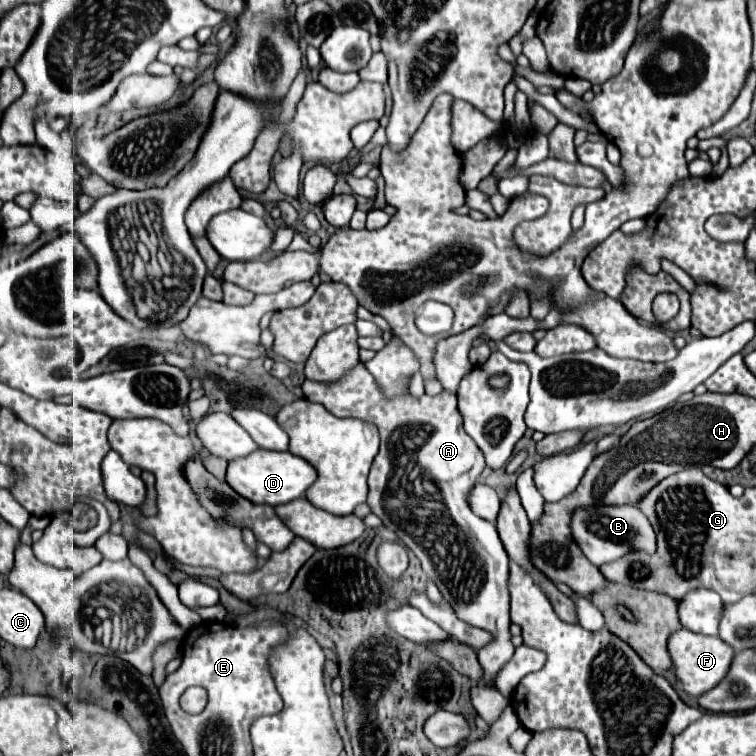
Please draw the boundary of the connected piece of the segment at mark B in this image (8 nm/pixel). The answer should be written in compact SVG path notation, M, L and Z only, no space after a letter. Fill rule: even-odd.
M598 506L598 508L578 508L572 516L572 536L588 556L588 560L596 566L614 562L624 558L628 552L656 552L656 534L652 524L634 506Z

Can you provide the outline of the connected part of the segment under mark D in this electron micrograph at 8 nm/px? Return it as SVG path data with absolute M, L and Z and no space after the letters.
M262 448L252 452L250 456L232 460L226 472L228 484L240 496L248 498L254 504L270 504L270 506L280 506L296 498L302 498L306 490L312 486L312 482L316 482L316 478L318 478L316 468L304 458L294 456L292 452L272 452Z

